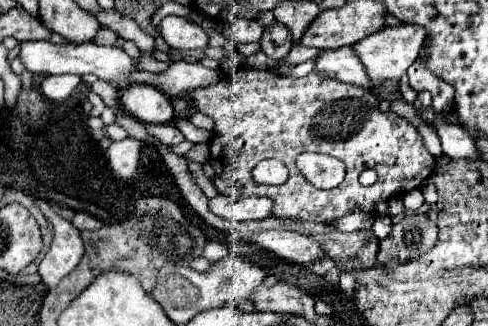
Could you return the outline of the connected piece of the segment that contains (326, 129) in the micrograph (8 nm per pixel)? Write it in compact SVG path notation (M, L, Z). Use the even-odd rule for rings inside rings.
M242 67L214 85L188 91L188 95L196 101L198 111L202 111L214 121L214 135L210 139L210 165L215 170L212 181L218 193L224 193L230 197L250 197L250 195L268 197L274 203L276 217L304 219L312 223L330 223L356 209L362 213L374 215L376 203L388 201L392 195L404 193L406 185L408 185L408 191L414 187L420 187L422 181L434 171L434 157L426 151L412 123L408 123L404 117L400 119L400 115L392 111L380 113L376 93L368 91L366 87L358 87L358 85L350 85L350 83L342 83L334 79L324 79L322 75L316 75L316 73L310 73L302 79L292 79L286 75L278 75L274 71ZM306 151L324 153L324 155L342 159L346 163L346 179L336 189L328 189L328 191L316 189L296 169L296 157ZM270 157L280 159L290 169L288 181L278 187L260 185L252 179L252 169L262 159L270 159ZM364 169L374 169L378 173L378 181L372 187L362 187L358 183L358 175Z

